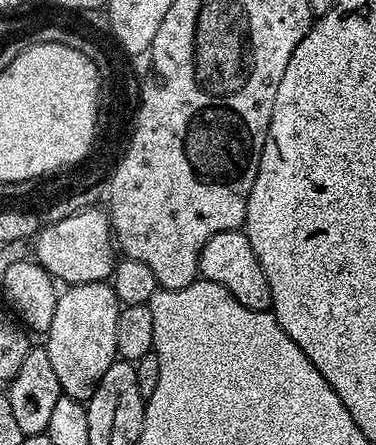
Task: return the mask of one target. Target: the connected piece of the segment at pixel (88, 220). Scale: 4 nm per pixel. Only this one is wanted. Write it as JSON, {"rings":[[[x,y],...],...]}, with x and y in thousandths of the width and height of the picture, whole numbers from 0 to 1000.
{"rings":[[[266,465],[218,472],[215,479],[186,483],[184,490],[120,503],[96,524],[93,546],[90,584],[136,622],[173,643],[287,631],[298,620],[298,602],[309,598],[314,584],[303,566],[293,490]]]}

